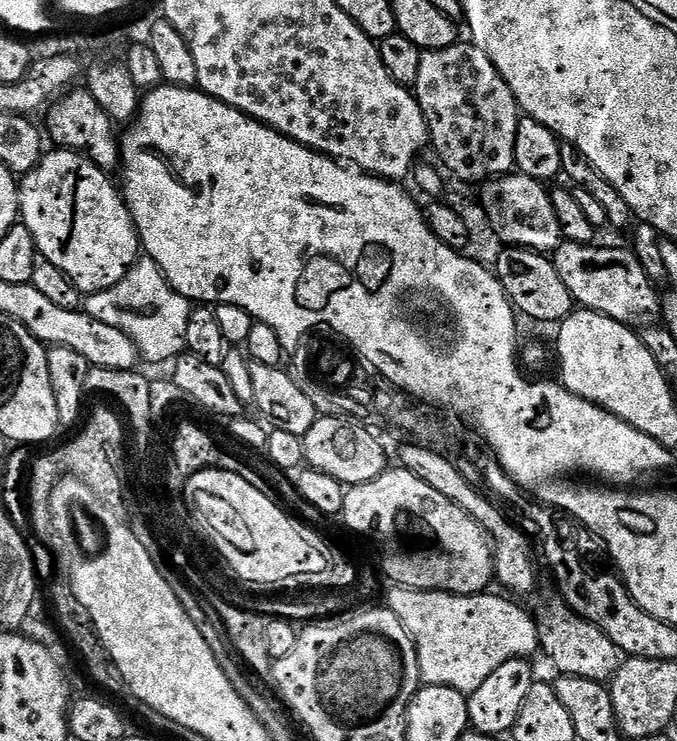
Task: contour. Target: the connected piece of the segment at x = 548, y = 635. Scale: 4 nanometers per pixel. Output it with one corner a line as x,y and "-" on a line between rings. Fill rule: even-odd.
562,598
548,600
540,608
536,632
540,636
540,652
548,655
548,660
562,676
577,676
578,678
590,678
601,682
611,681
612,675
620,668
622,663
622,653
619,648
610,642
610,638
598,626
594,626
586,618
579,614
567,604

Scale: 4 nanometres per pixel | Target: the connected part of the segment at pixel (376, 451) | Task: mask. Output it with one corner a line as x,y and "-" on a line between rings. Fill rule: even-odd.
317,415
314,426
306,430
304,442
304,464
314,470
330,474
340,484
351,486
374,482
390,467
388,452
380,445
380,440
363,423
339,415

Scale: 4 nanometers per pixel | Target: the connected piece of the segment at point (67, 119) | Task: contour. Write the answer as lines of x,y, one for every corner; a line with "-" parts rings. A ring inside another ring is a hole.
84,86
73,87
67,95
60,99
57,99
47,109
47,112
49,111
48,132
46,128
47,139
49,141
52,139
56,148
65,148
71,152
82,154
90,162
94,162
94,166
98,166
103,172
119,173
121,166
118,128
112,123
106,110
102,110
102,106
98,106
98,102
94,102
94,98

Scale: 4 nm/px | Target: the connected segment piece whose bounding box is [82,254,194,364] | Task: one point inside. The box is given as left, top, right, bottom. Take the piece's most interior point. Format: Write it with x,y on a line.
143,305

